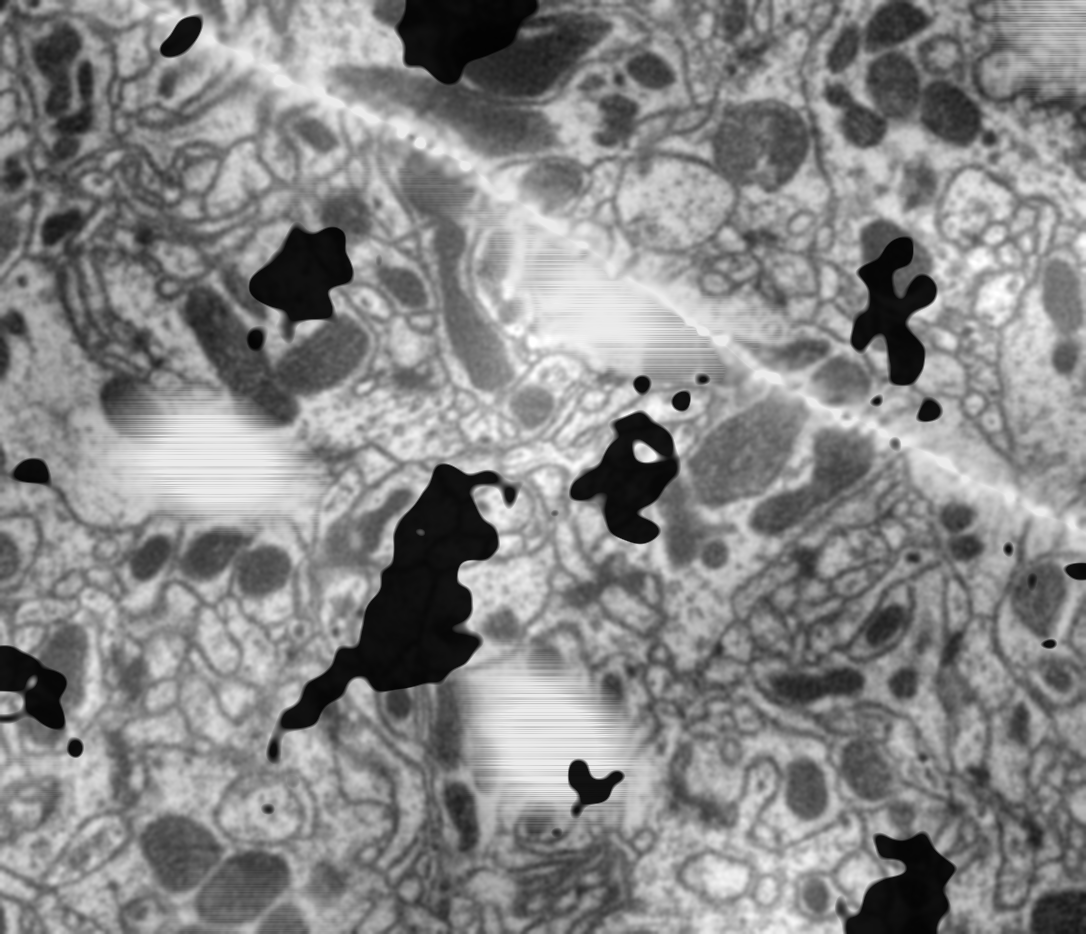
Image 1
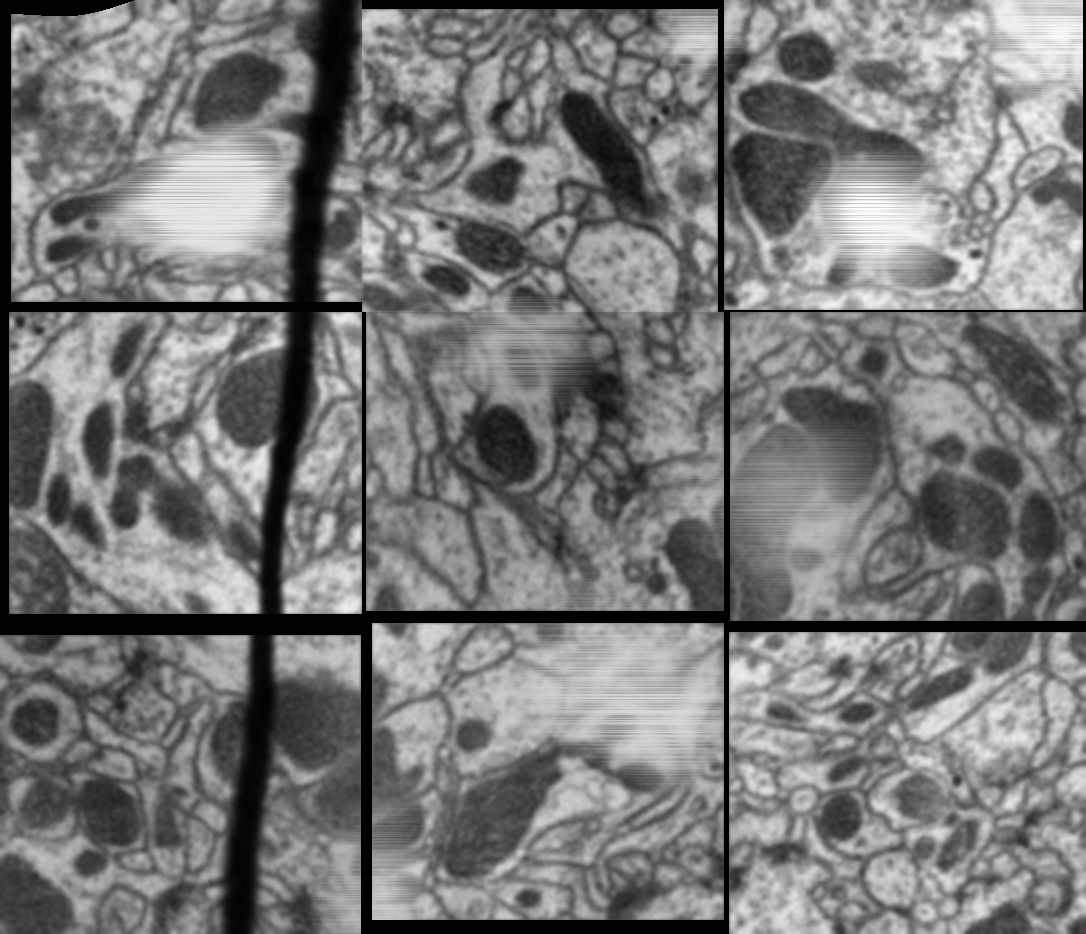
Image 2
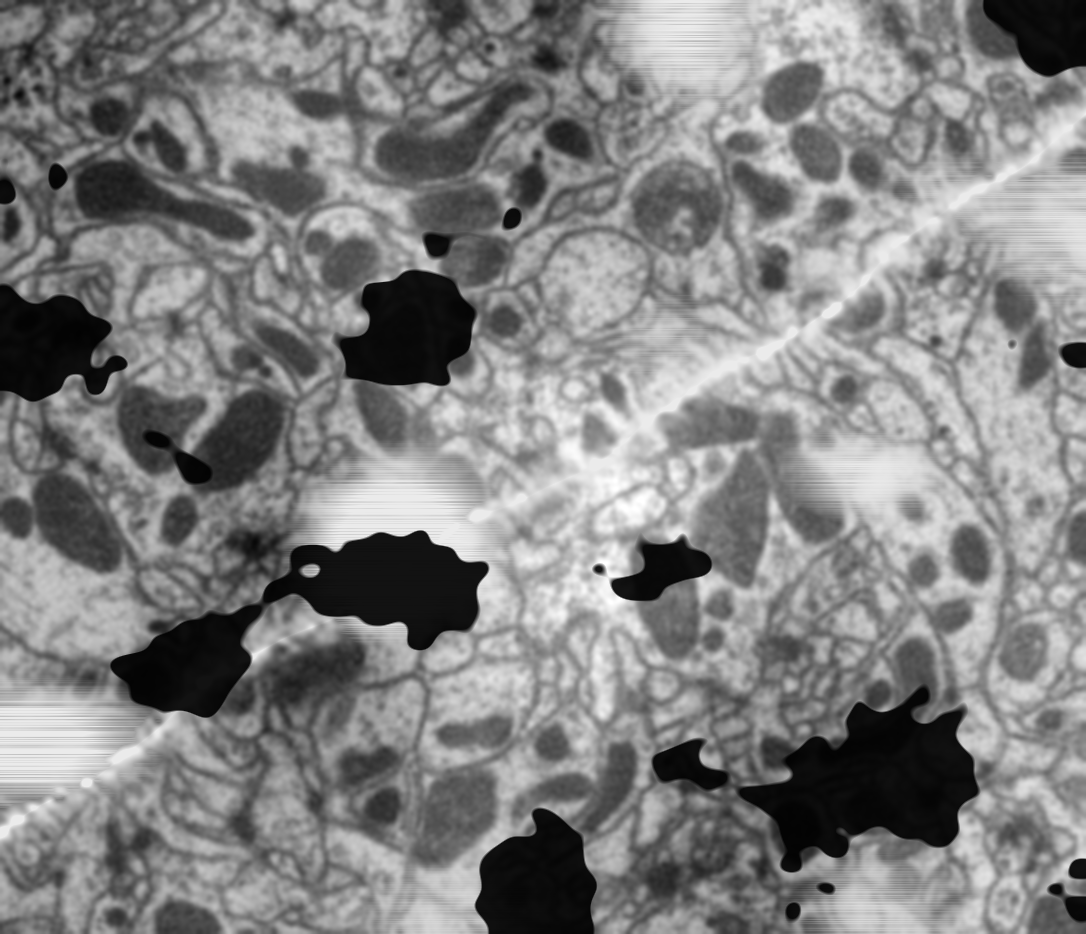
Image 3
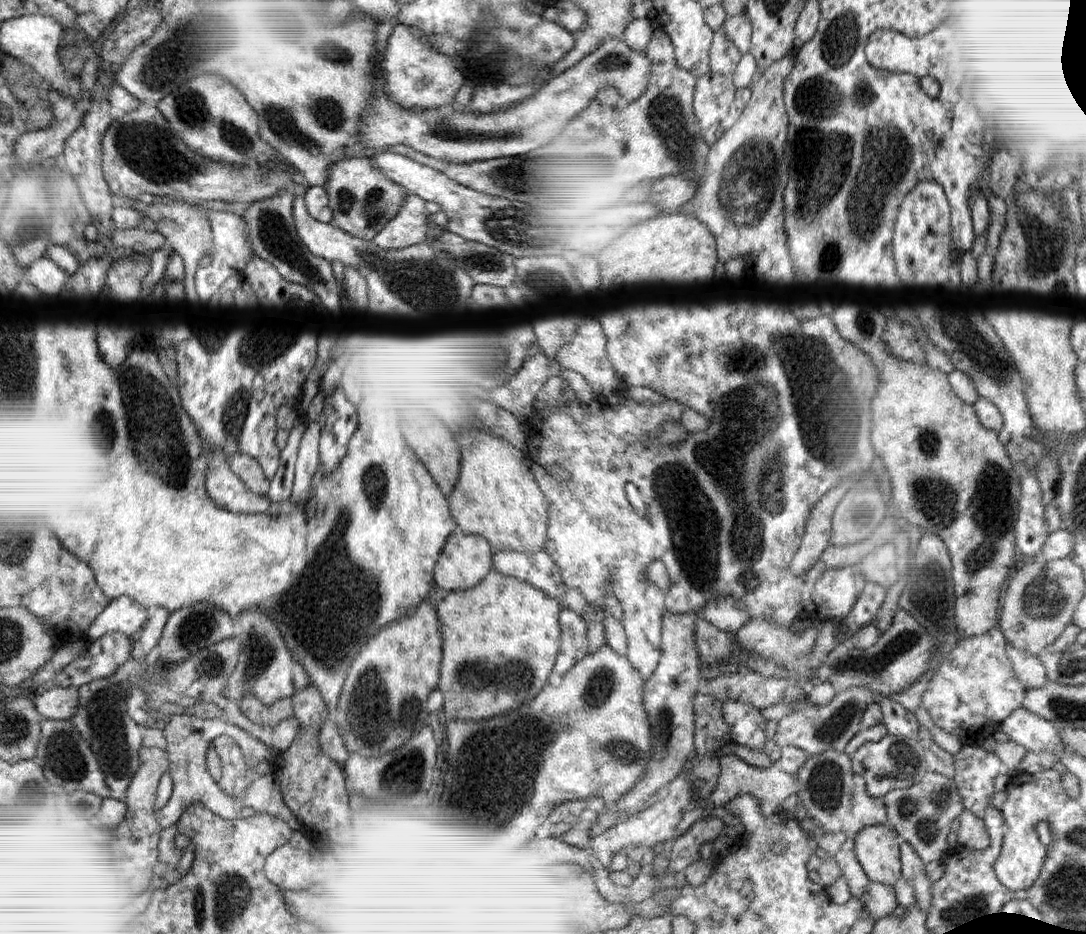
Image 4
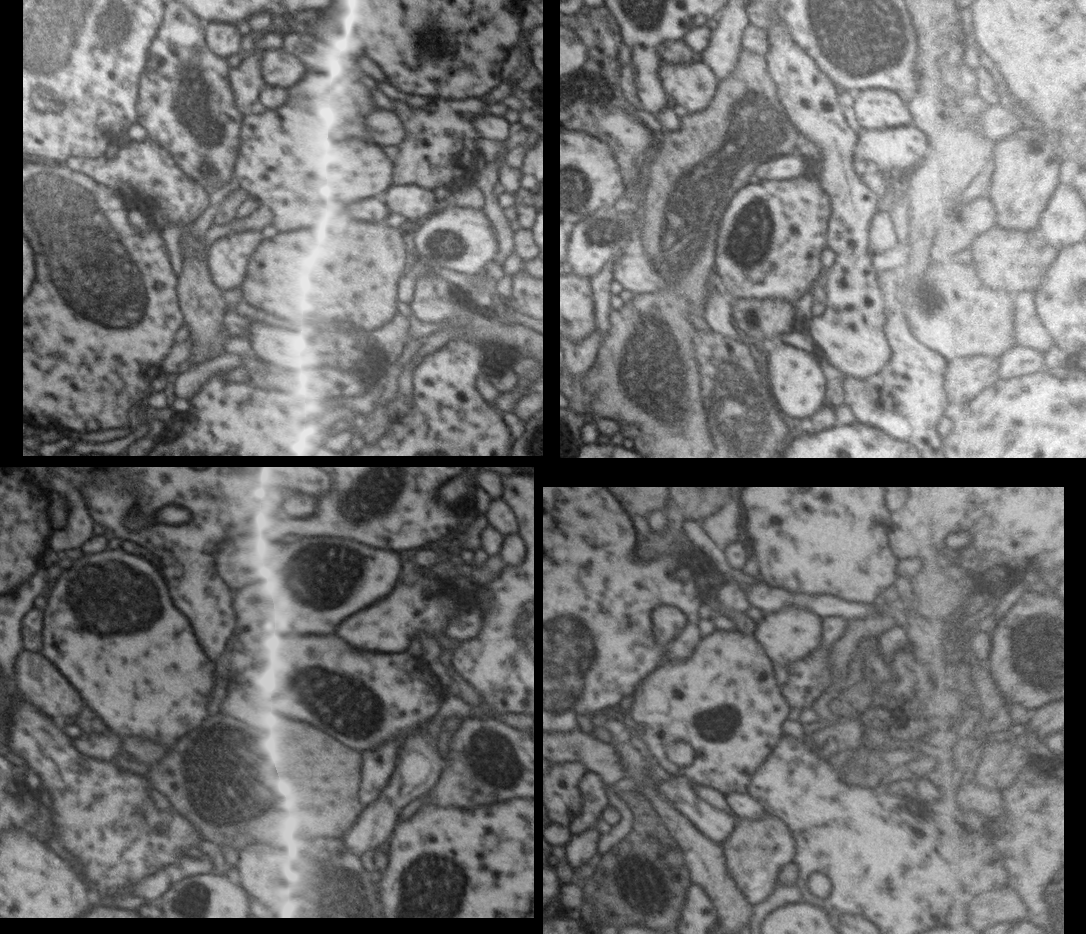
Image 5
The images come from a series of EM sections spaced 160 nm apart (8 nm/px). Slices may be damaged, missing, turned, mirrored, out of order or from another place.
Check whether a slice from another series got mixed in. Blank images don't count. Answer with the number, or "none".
5

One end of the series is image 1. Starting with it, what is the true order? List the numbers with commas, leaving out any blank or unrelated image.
1, 3, 4, 2

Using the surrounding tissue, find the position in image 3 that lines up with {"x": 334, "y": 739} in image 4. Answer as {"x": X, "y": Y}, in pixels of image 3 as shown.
{"x": 310, "y": 786}

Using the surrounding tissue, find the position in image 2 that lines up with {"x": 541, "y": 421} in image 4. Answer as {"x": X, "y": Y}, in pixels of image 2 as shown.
{"x": 567, "y": 515}

